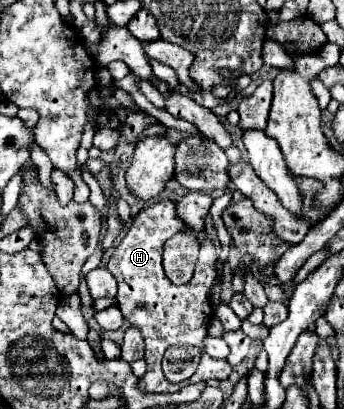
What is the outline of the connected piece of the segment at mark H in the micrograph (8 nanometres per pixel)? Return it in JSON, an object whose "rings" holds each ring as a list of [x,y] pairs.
{"rings":[[[165,199],[155,205],[143,207],[141,213],[135,217],[127,235],[113,249],[113,255],[107,263],[109,273],[117,279],[117,285],[119,285],[119,293],[115,297],[117,307],[121,309],[123,317],[131,325],[139,325],[145,345],[147,345],[147,351],[145,351],[147,373],[139,379],[139,389],[145,393],[173,393],[173,391],[179,391],[179,389],[183,389],[191,383],[199,383],[199,381],[211,381],[211,379],[223,381],[233,371],[231,365],[227,365],[227,361],[217,361],[217,359],[211,359],[205,355],[201,359],[195,375],[189,377],[187,381],[173,385],[163,375],[161,359],[163,359],[163,353],[167,347],[171,347],[175,343],[189,343],[189,345],[203,343],[209,321],[213,317],[213,307],[211,307],[207,293],[209,293],[213,281],[217,279],[217,273],[215,273],[217,251],[205,231],[195,233],[195,237],[201,243],[201,253],[199,253],[199,261],[197,261],[193,279],[189,283],[177,287],[165,277],[163,265],[161,265],[161,251],[163,251],[163,243],[175,233],[191,233],[191,229],[187,229],[187,225],[183,225],[183,221],[179,221],[179,217],[175,217],[173,201]]]}

